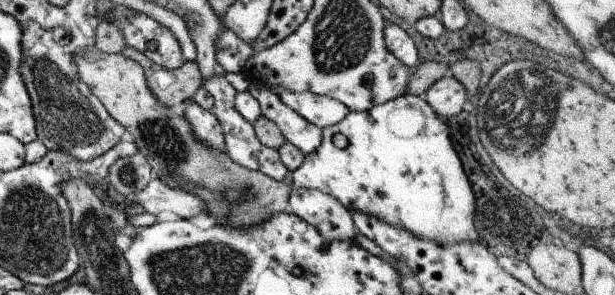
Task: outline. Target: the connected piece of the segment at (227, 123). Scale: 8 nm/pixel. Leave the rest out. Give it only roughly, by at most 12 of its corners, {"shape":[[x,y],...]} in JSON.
{"shape":[[215,72],[201,87],[213,97],[231,162],[275,181],[287,170],[235,111],[236,91]]}

